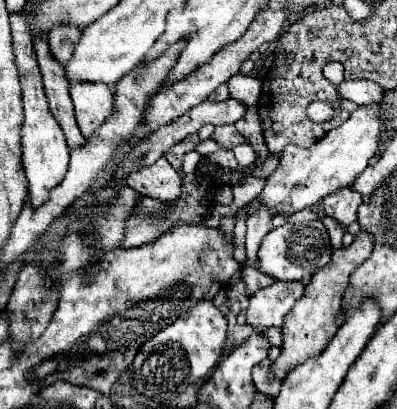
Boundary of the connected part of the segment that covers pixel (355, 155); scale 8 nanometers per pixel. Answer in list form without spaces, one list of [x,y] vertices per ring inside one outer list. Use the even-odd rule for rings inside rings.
[[[379,104],[359,106],[347,122],[329,130],[311,148],[285,146],[281,164],[267,180],[263,192],[245,208],[245,216],[251,216],[259,206],[267,206],[273,216],[289,216],[303,208],[311,208],[327,194],[333,194],[353,184],[353,178],[367,168],[369,158],[381,146],[381,118],[377,116]]]

